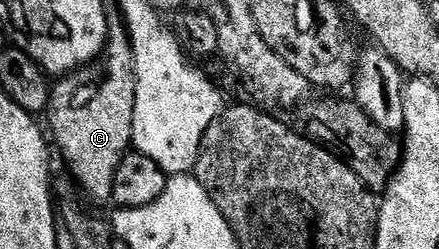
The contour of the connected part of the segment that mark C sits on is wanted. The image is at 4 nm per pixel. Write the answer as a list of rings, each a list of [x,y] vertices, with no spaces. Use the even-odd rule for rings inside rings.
[[[113,46],[107,47],[105,51],[101,53],[93,62],[87,63],[85,66],[61,77],[62,80],[59,84],[55,83],[53,85],[52,91],[50,93],[50,102],[46,106],[46,111],[44,113],[44,119],[50,123],[49,135],[52,137],[54,135],[53,143],[56,145],[58,143],[58,148],[62,151],[62,160],[66,163],[66,168],[68,171],[74,175],[74,180],[76,183],[82,187],[81,195],[85,197],[87,201],[95,200],[96,203],[102,204],[107,203],[110,200],[110,195],[112,194],[112,178],[116,178],[116,166],[120,166],[123,156],[127,152],[131,151],[133,138],[133,104],[134,95],[136,94],[136,84],[137,79],[134,77],[134,64],[133,64],[133,50],[129,46],[123,46],[123,48],[113,48]]]

